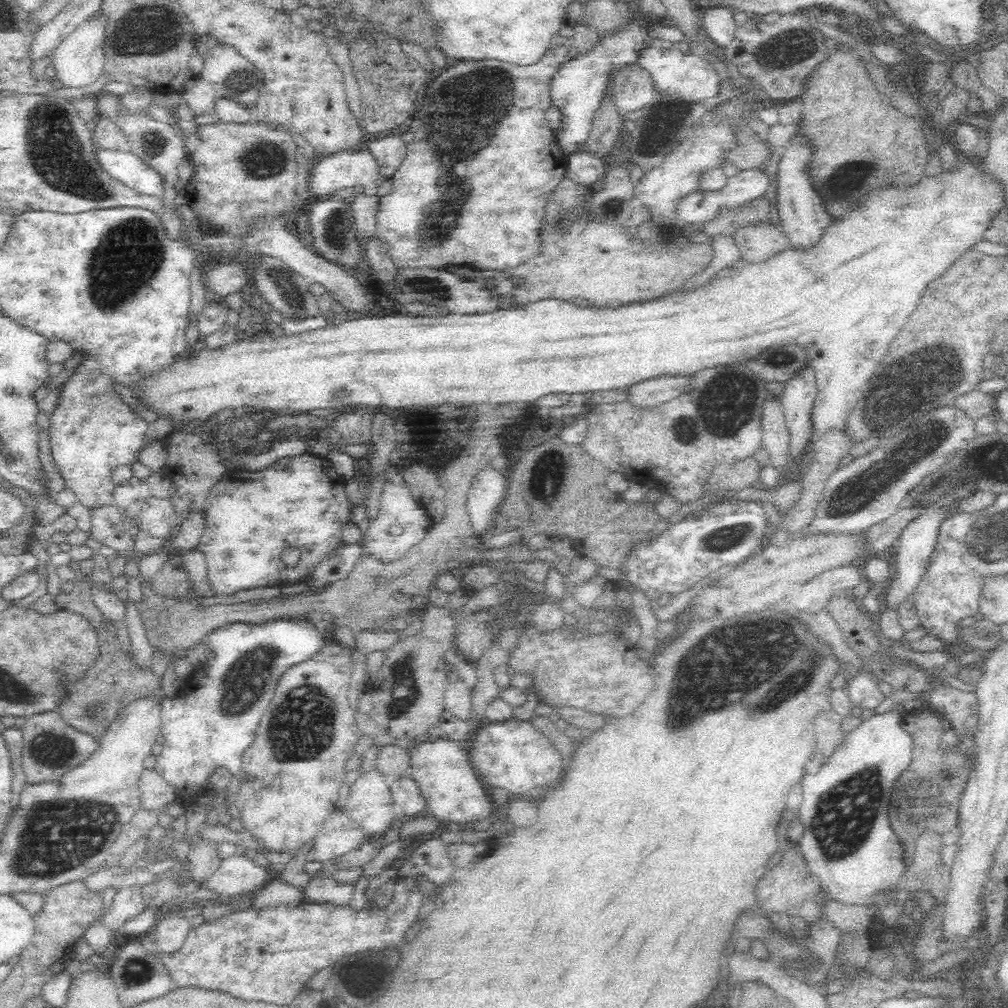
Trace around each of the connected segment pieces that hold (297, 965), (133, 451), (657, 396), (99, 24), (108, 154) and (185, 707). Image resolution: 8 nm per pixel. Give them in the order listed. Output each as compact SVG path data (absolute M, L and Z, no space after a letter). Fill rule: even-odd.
M406 877L405 880L400 879L398 885L395 886L396 890L394 897L386 906L376 906L375 900L374 904L365 904L364 908L354 909L350 908L348 905L336 905L328 902L312 902L305 898L305 895L302 898L298 898L296 903L281 903L277 906L269 905L266 907L251 907L250 909L244 911L233 910L228 914L218 914L215 918L205 919L199 921L198 924L190 929L188 936L186 937L183 947L176 952L176 954L165 956L159 954L162 959L160 961L165 965L167 971L170 975L170 980L173 988L182 988L182 986L198 986L198 988L204 990L224 990L224 992L230 992L234 996L240 996L240 998L246 998L246 1000L264 1000L264 1002L274 1002L274 1004L290 1004L298 992L302 992L302 989L306 987L310 977L320 968L331 967L339 958L342 958L344 954L354 954L362 952L362 950L381 950L383 952L388 952L392 950L394 946L398 946L400 942L404 942L406 938L406 932L410 930L410 926L417 922L418 912L420 912L420 907L425 902L426 898L424 897L423 891L417 885L412 877Z
M86 372L80 374L76 384L66 384L63 388L64 396L59 399L55 406L56 412L50 414L50 434L51 450L55 464L61 468L67 488L75 492L79 502L85 506L92 506L99 498L101 504L112 505L112 490L116 484L113 472L117 466L130 464L137 460L137 453L150 439L150 426L145 420L138 420L132 412L128 412L126 404L120 400L112 400L112 396L106 394L106 388L111 387L114 380L108 380L110 376L96 376L90 378Z
M656 376L630 386L629 394L634 405L642 409L656 406L689 394L692 378L688 376Z
M105 10L94 12L92 16L88 16L84 22L80 22L64 40L58 44L58 48L54 49L53 62L51 63L52 72L58 70L58 74L54 78L62 80L64 86L68 87L84 87L92 85L104 73L103 64L105 61L105 40L106 26L108 26L109 16Z
M99 149L98 161L110 175L139 194L161 199L166 180L134 153Z
M272 620L264 623L232 622L209 632L201 645L206 646L208 652L214 652L214 658L202 658L197 670L182 683L178 695L175 698L166 697L160 702L159 739L164 736L164 742L161 742L160 754L150 765L162 778L177 787L181 800L190 800L206 791L204 786L216 766L228 767L239 778L240 754L254 740L252 736L262 712L274 696L278 678L290 666L313 658L324 648L327 637L310 628L302 628L302 624L280 624Z

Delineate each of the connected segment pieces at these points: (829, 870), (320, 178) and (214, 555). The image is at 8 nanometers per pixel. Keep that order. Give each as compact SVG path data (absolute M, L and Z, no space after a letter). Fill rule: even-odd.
M885 712L881 714L874 713L868 718L863 719L863 723L849 732L847 738L848 746L840 752L836 752L820 770L820 774L816 776L806 776L802 780L802 788L804 788L804 802L800 804L800 820L804 824L804 838L802 838L802 852L806 856L806 865L810 874L817 879L817 881L824 886L825 896L828 899L835 900L848 905L862 905L868 903L875 897L880 897L881 894L902 893L897 889L897 882L904 874L904 854L906 852L902 846L902 840L898 838L898 834L892 830L890 826L890 798L892 798L892 790L900 778L900 774L904 770L908 770L910 762L912 762L912 748L914 748L914 737L911 732L908 732L901 723L898 712Z
M370 146L368 147L364 150L358 147L335 154L325 154L318 158L320 164L312 169L307 180L314 198L332 194L340 188L369 188L377 185L381 181L382 167Z
M308 452L302 457L282 459L258 472L244 472L230 468L210 491L202 512L206 528L197 549L204 553L207 580L218 595L230 596L240 590L260 586L278 586L307 578L310 570L324 554L334 550L342 540L342 526L349 521L352 512L345 493L345 480L326 457ZM284 548L299 548L301 559L293 568L286 568L280 560Z

